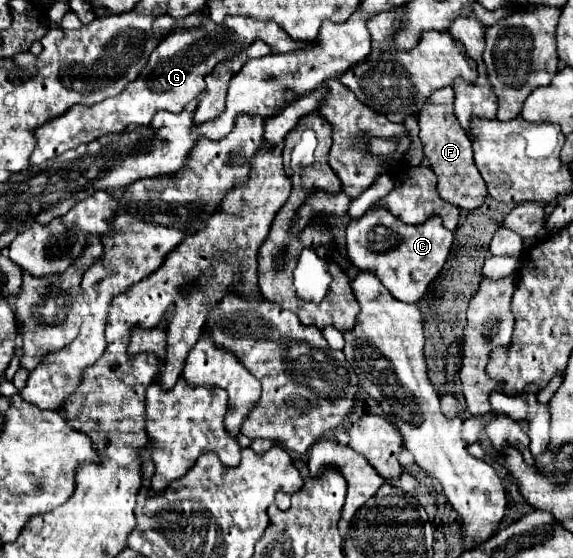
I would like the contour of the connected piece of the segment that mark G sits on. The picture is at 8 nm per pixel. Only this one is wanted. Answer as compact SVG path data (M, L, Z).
M205 16L201 26L193 26L189 30L179 30L169 34L165 42L161 42L153 50L139 78L129 82L129 86L125 86L121 94L93 106L75 104L65 114L39 126L35 134L37 148L33 150L31 166L39 166L41 162L57 154L63 154L65 150L77 148L79 144L87 144L103 134L121 132L131 124L149 124L153 114L159 110L181 112L193 98L201 94L201 90L205 90L203 78L217 66L219 52L225 56L233 50L239 50L241 46L253 44L255 38L267 42L273 52L291 52L291 50L299 50L307 46L307 42L293 40L275 22L261 22L247 16L227 16L225 24L215 24L209 16Z

